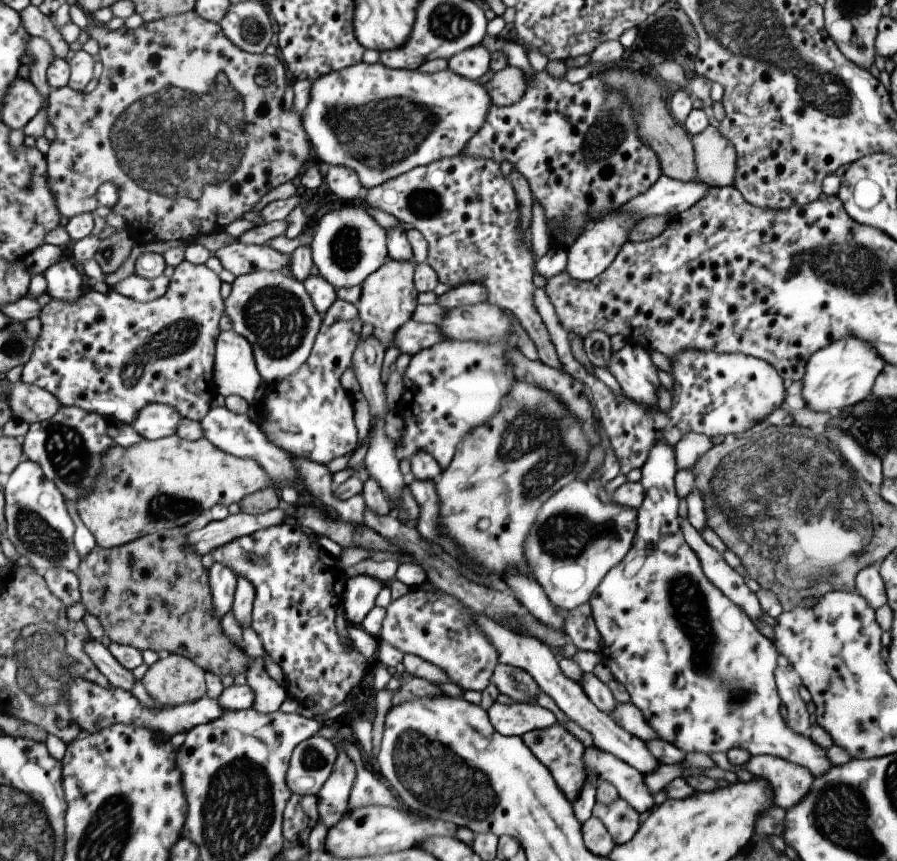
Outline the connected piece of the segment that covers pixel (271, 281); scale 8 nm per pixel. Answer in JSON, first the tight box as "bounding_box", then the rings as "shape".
{"bounding_box":[222,270,322,387],"shape":[[[279,270],[243,274],[230,284],[231,292],[222,304],[223,313],[231,320],[233,333],[249,342],[255,369],[267,387],[285,380],[309,356],[322,315],[313,307],[301,282],[281,274]]]}

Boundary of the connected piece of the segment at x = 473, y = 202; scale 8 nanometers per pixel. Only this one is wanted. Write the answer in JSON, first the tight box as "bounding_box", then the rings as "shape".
{"bounding_box":[361,152,563,372],"shape":[[[461,152],[454,157],[440,158],[428,165],[413,167],[399,176],[368,188],[361,201],[367,207],[394,216],[399,223],[412,224],[427,241],[428,253],[424,262],[435,272],[439,283],[451,288],[459,284],[473,283],[484,286],[487,291],[486,302],[512,312],[521,328],[533,341],[537,358],[543,364],[563,372],[563,366],[557,358],[545,324],[533,308],[535,286],[531,280],[536,258],[532,252],[526,250],[525,244],[519,238],[516,229],[518,204],[509,181],[503,178],[499,171],[499,164],[489,159],[470,157]]]}

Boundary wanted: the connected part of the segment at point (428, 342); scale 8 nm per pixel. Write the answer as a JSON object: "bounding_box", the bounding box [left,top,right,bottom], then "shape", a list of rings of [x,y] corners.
{"bounding_box":[391,319,447,356],"shape":[[[409,319],[403,326],[399,326],[399,330],[395,330],[391,345],[395,346],[400,354],[413,356],[419,350],[425,350],[445,339],[447,336],[443,336],[435,324],[423,324]]]}

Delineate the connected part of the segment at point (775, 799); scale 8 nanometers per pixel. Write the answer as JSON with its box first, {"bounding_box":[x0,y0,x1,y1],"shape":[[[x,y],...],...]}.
{"bounding_box":[741,755,813,810],"shape":[[[754,755],[741,766],[751,777],[763,778],[771,786],[771,802],[787,810],[809,792],[813,776],[809,770],[772,755]]]}

